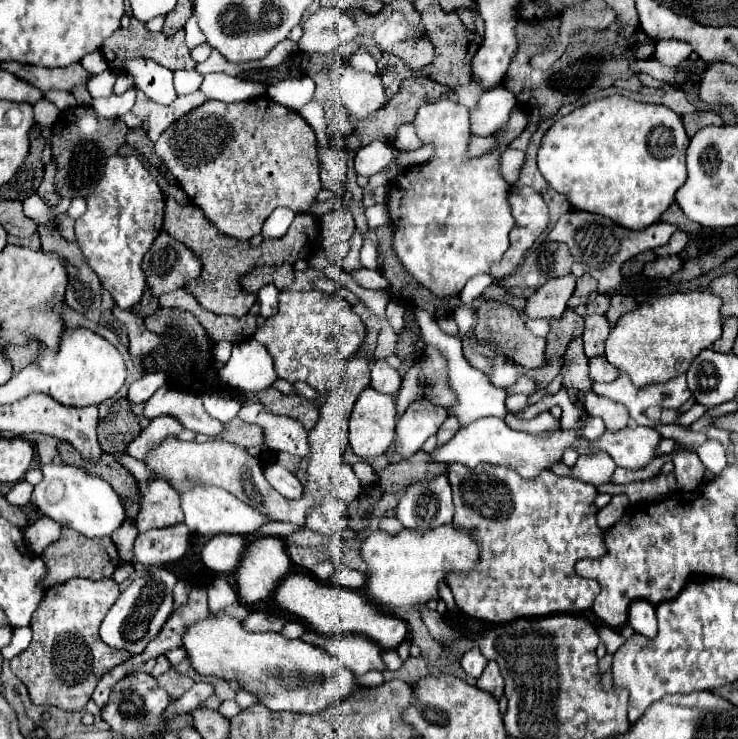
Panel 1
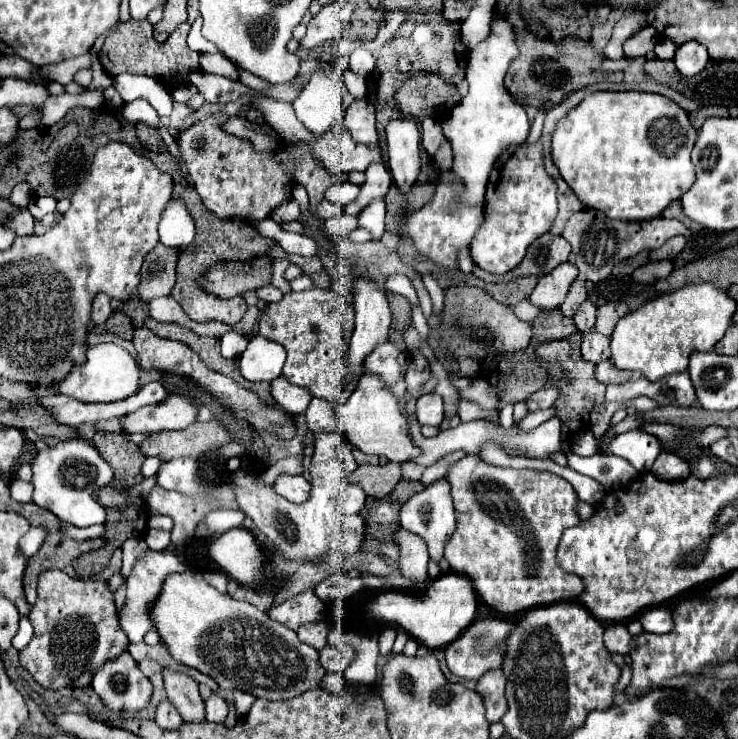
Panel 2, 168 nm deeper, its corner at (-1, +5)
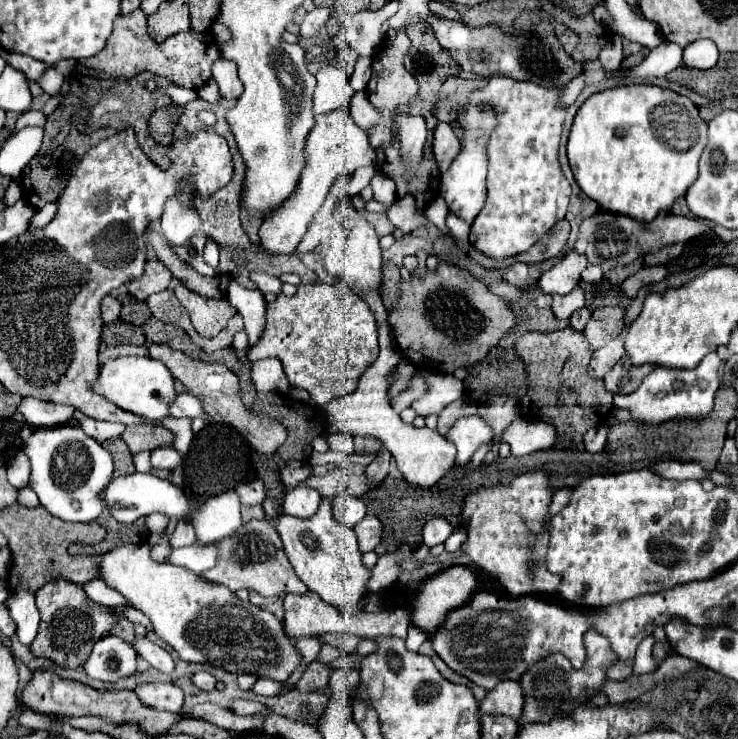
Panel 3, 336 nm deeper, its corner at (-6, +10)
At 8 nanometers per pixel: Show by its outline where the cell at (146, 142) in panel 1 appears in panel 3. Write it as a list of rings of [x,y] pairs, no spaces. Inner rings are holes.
[[[174,104],[156,110],[156,112],[152,114],[152,118],[148,120],[150,136],[152,136],[158,144],[170,146],[170,144],[172,144],[172,132],[174,132],[174,126],[176,126],[180,114],[182,114],[182,108],[180,108],[180,106],[174,106]]]

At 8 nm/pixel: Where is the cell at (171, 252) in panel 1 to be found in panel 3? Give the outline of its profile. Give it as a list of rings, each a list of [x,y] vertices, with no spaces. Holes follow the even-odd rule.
[[[152,260],[152,262],[146,262],[144,276],[140,280],[134,280],[132,284],[128,284],[128,290],[136,300],[146,300],[148,296],[152,296],[156,292],[166,290],[170,280],[172,280],[170,270],[160,260]]]

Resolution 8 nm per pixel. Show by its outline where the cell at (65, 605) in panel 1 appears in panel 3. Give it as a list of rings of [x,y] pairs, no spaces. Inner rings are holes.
[[[52,578],[52,582],[44,584],[36,592],[36,606],[40,610],[42,622],[36,638],[30,644],[32,654],[48,658],[56,662],[56,666],[60,668],[72,668],[72,670],[82,668],[82,664],[88,660],[88,654],[92,652],[94,642],[108,636],[120,620],[112,612],[112,608],[96,606],[94,602],[90,602],[80,584],[68,582],[66,578]]]

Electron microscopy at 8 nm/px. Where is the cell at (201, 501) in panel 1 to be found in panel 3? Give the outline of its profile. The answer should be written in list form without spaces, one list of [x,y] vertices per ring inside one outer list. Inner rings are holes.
[[[158,448],[152,450],[152,466],[154,468],[164,468],[164,470],[176,470],[182,464],[182,456],[180,452],[172,450],[172,448]]]

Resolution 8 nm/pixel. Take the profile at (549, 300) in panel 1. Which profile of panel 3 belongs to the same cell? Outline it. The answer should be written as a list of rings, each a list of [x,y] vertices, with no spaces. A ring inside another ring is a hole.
[[[570,250],[552,270],[540,276],[538,286],[550,296],[568,294],[580,282],[580,274],[586,270],[586,266],[586,256]]]

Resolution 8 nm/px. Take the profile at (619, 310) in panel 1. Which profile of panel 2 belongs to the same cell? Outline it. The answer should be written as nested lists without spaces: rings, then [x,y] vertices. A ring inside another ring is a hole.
[[[617,301],[617,303],[605,303],[597,309],[597,321],[595,321],[595,331],[599,331],[601,335],[611,335],[617,321],[621,317],[625,317],[629,313],[627,305],[623,301]]]

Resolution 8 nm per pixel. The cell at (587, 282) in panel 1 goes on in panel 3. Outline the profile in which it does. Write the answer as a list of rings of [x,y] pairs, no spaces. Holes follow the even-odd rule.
[[[576,286],[566,296],[554,296],[552,312],[556,314],[556,318],[570,318],[572,312],[580,310],[582,306],[584,306],[584,290],[580,286]]]

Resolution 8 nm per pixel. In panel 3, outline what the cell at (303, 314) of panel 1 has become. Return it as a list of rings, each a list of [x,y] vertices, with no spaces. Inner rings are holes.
[[[314,282],[314,284],[300,284],[294,296],[280,294],[274,302],[268,304],[266,330],[260,342],[248,348],[248,358],[252,362],[268,356],[280,358],[288,382],[296,388],[304,388],[316,406],[326,406],[330,400],[350,394],[358,386],[360,376],[374,362],[378,350],[380,348],[378,348],[376,320],[368,304],[360,296],[352,294],[348,286],[338,286],[338,284],[330,286],[330,284]]]

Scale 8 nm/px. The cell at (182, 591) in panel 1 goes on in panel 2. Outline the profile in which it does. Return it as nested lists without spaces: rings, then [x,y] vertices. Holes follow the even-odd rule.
[[[197,571],[167,575],[155,603],[149,609],[149,615],[169,655],[177,663],[183,663],[187,667],[193,667],[213,677],[219,683],[219,687],[225,691],[241,689],[261,699],[283,701],[283,699],[291,699],[293,695],[301,695],[309,689],[319,687],[319,681],[325,673],[319,663],[319,653],[313,647],[301,643],[295,631],[273,621],[265,611],[259,611],[255,605],[245,601],[235,601],[233,597],[219,593]]]

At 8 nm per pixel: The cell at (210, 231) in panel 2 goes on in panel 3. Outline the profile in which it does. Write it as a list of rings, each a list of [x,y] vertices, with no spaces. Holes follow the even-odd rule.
[[[184,286],[176,288],[176,296],[188,310],[194,328],[204,336],[216,336],[238,310],[226,298],[204,298]]]

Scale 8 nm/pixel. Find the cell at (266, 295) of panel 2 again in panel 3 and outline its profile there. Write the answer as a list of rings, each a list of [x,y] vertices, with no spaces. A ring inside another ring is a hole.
[[[252,272],[250,278],[252,278],[252,282],[258,286],[258,290],[264,292],[264,294],[268,294],[268,292],[280,294],[280,292],[282,292],[282,282],[280,282],[280,278],[274,278],[274,276],[264,274],[264,272]]]

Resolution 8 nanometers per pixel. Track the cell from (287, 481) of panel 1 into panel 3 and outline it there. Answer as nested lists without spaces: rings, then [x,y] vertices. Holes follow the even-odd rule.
[[[296,486],[292,490],[286,490],[282,510],[292,516],[312,516],[318,510],[320,504],[320,494],[308,486]]]

